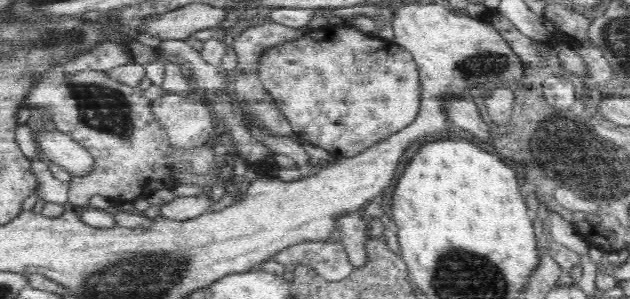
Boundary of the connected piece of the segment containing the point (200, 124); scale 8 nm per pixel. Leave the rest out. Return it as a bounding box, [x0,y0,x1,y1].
[155,91,214,150]

